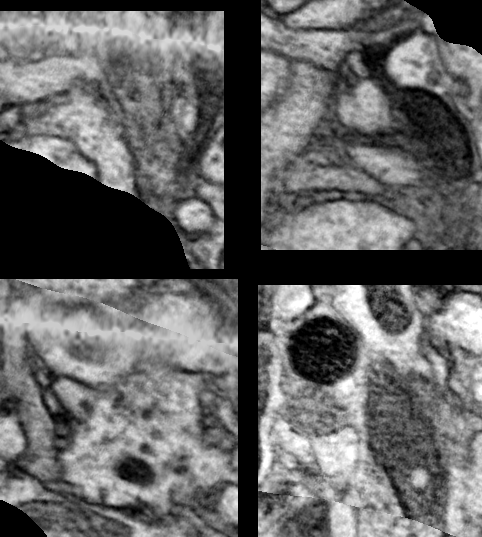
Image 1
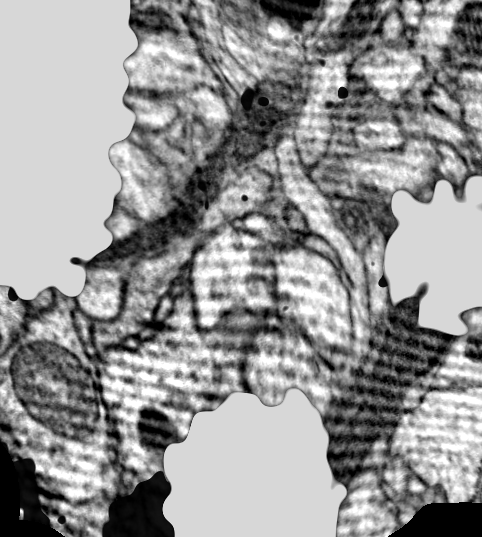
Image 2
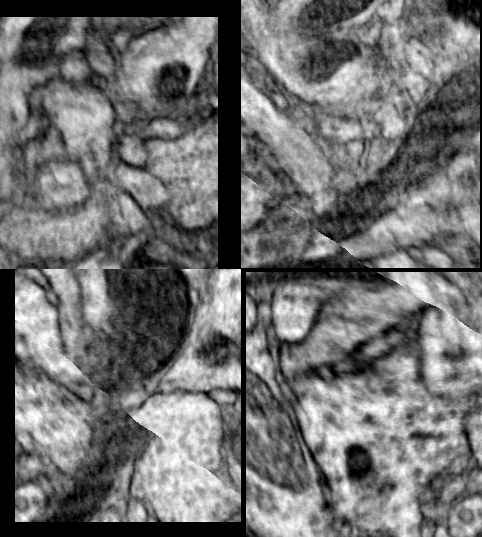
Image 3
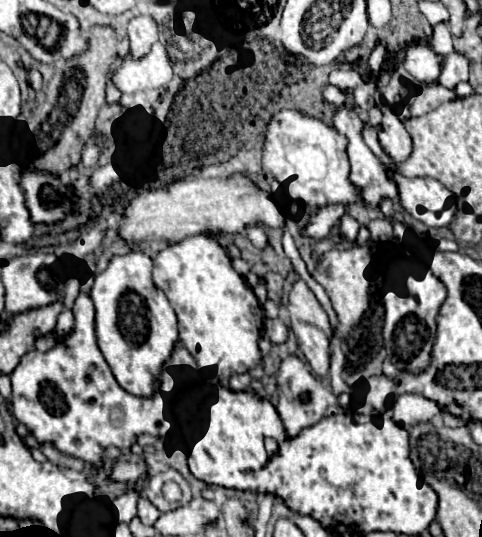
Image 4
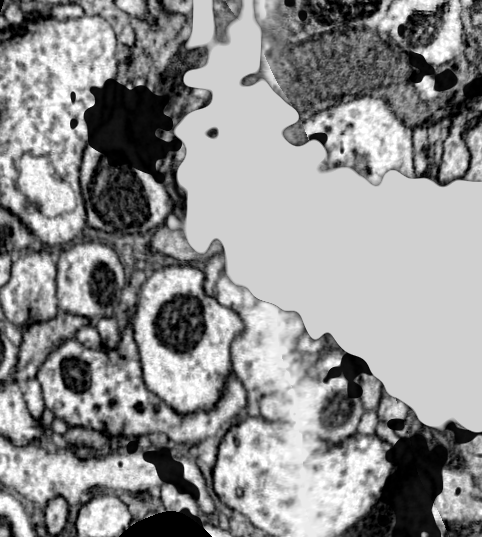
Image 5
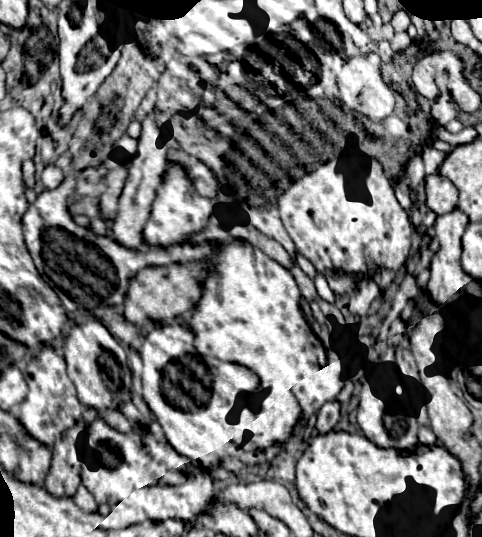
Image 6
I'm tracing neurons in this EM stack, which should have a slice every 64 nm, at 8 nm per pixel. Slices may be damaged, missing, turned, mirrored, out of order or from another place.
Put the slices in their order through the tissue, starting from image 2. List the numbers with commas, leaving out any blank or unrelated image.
2, 3, 1, 4, 5, 6

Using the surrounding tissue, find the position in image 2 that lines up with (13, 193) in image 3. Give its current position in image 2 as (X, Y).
(326, 142)

